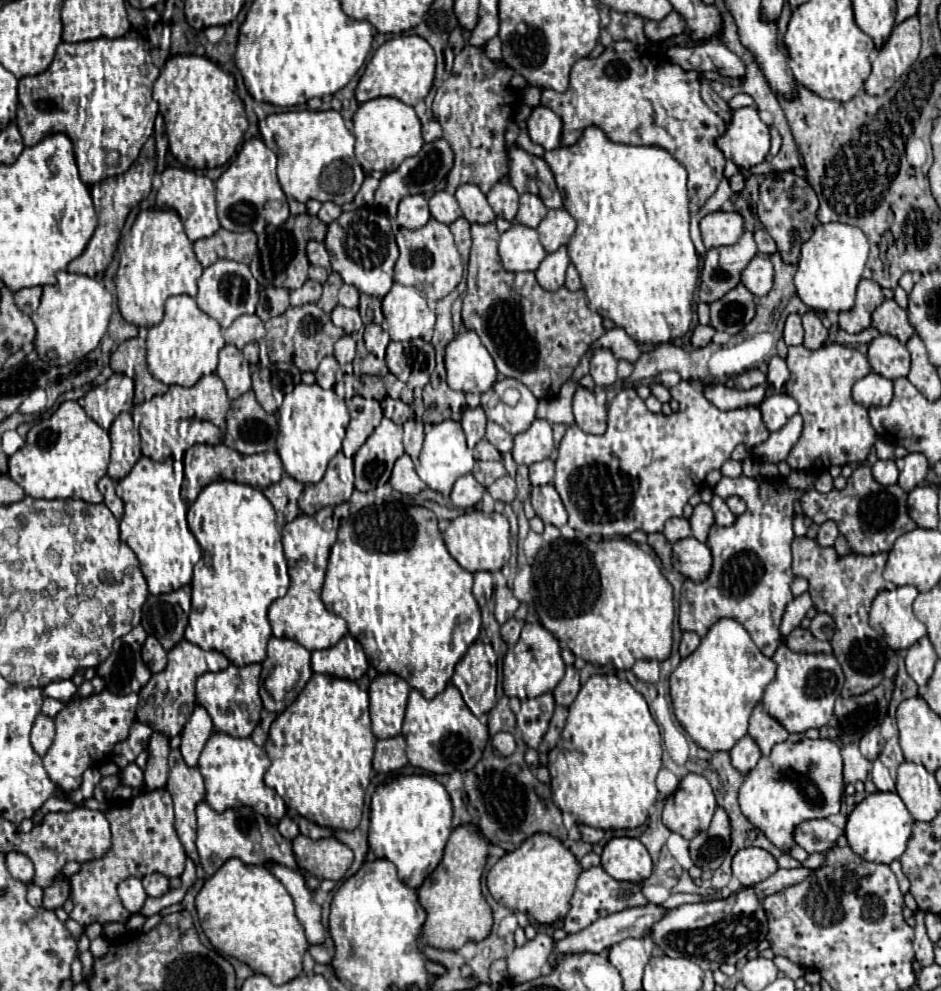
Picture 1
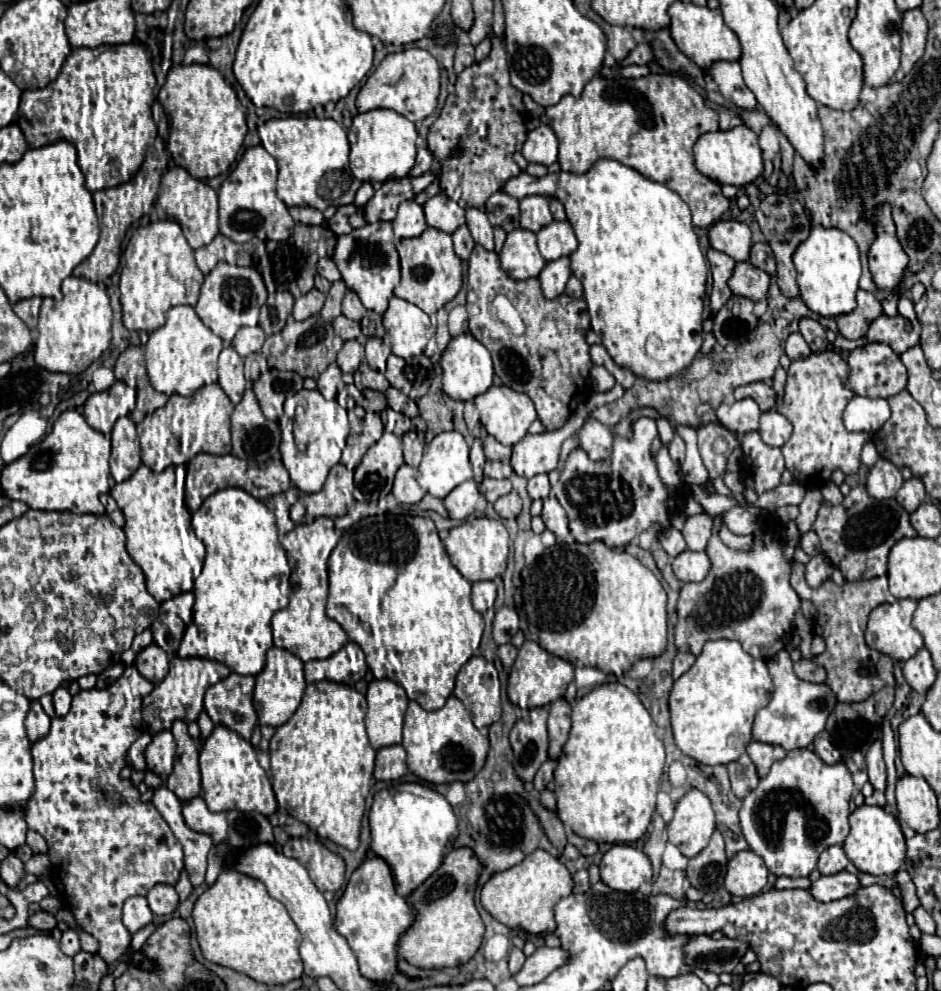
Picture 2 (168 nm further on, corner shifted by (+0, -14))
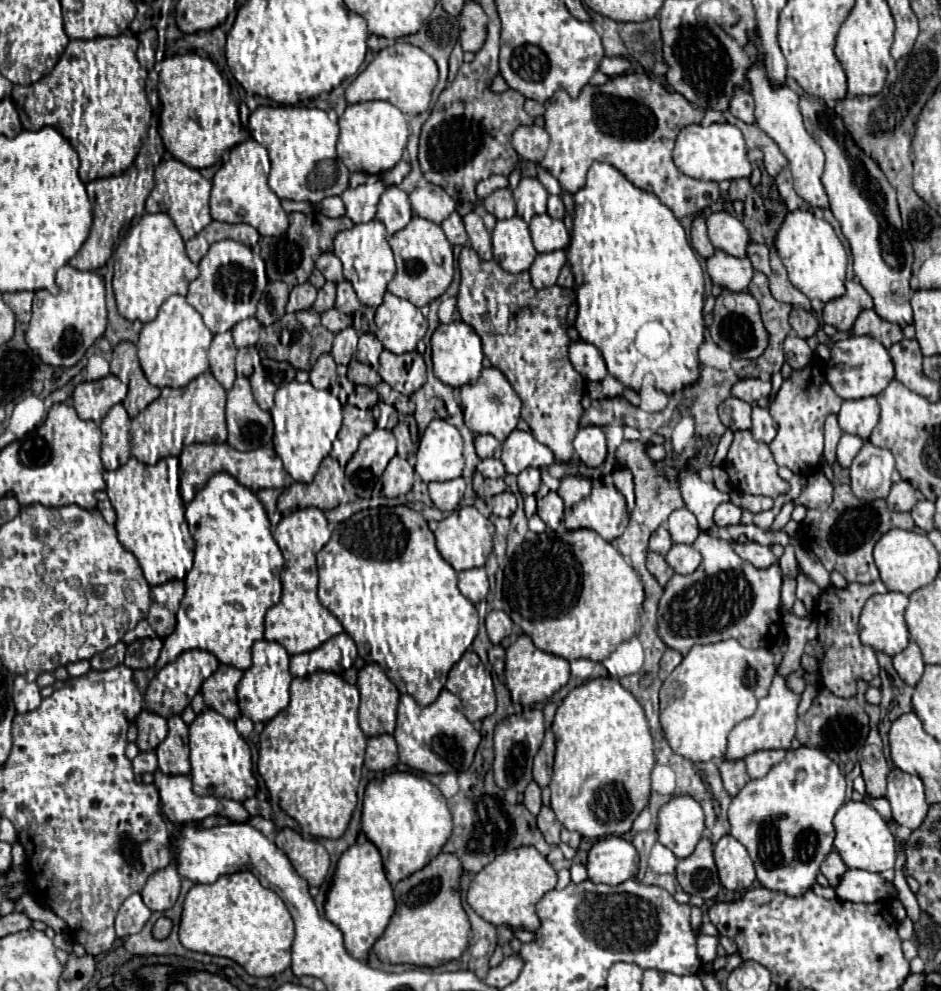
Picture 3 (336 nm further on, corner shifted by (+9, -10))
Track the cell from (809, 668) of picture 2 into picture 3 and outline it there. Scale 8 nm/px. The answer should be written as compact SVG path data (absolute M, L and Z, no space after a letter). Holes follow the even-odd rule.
M798 670L798 672L792 672L792 674L788 674L786 676L786 686L792 690L792 692L796 692L796 694L802 694L804 692L804 678L802 678L802 672Z

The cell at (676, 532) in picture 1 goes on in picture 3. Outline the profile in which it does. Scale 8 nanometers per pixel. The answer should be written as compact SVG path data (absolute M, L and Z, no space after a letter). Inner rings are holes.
M658 528L652 536L650 536L650 544L648 544L650 552L656 552L660 556L666 556L668 550L672 548L672 538L670 532L666 528Z

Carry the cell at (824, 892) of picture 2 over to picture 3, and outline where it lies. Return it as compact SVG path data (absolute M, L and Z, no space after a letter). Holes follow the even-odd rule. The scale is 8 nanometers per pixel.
M848 870L844 874L844 880L836 886L836 894L840 900L848 902L880 902L896 896L894 882L890 878L884 878L878 872L866 872L866 870Z

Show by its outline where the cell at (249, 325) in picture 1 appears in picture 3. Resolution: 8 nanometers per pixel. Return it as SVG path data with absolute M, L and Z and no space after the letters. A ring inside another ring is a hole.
M252 316L252 318L246 318L242 322L238 322L234 328L232 328L232 336L234 336L234 344L236 348L242 348L242 346L254 346L258 342L258 334L260 334L260 322Z

